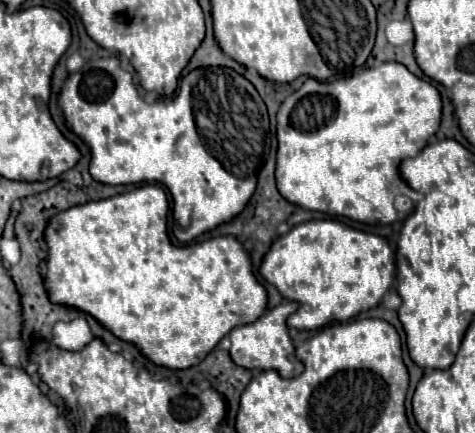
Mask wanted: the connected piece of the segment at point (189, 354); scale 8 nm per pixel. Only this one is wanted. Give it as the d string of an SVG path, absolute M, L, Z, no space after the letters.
M147 184L141 188L135 188L131 192L107 198L107 200L97 200L97 202L87 202L81 206L73 206L57 216L53 216L51 224L47 226L45 232L45 240L49 244L49 254L47 254L47 274L45 284L49 288L51 300L53 302L65 302L67 306L75 306L83 312L89 312L93 318L97 318L107 330L111 330L117 338L133 342L135 346L141 348L141 352L155 364L159 366L167 366L167 368L189 368L199 364L217 344L219 340L229 334L233 328L241 326L241 324L249 324L255 322L265 310L267 310L267 290L265 286L253 276L253 262L249 252L243 248L243 242L235 236L217 236L217 238L209 238L205 242L195 242L195 244L185 244L185 246L175 246L167 234L167 212L169 212L169 202L167 202L167 194L161 186L157 184Z

